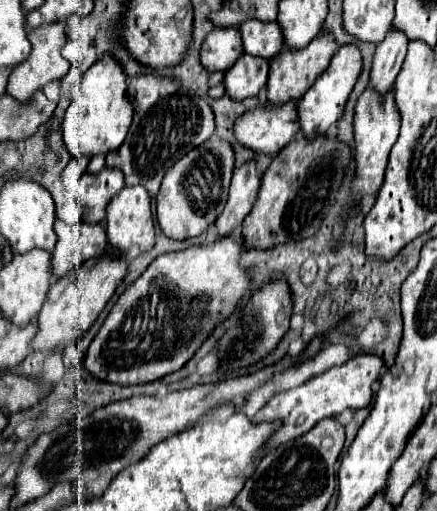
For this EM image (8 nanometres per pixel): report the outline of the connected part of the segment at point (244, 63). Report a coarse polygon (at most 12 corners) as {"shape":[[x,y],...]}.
{"shape":[[240,56],[224,76],[234,100],[260,96],[268,60]]}

